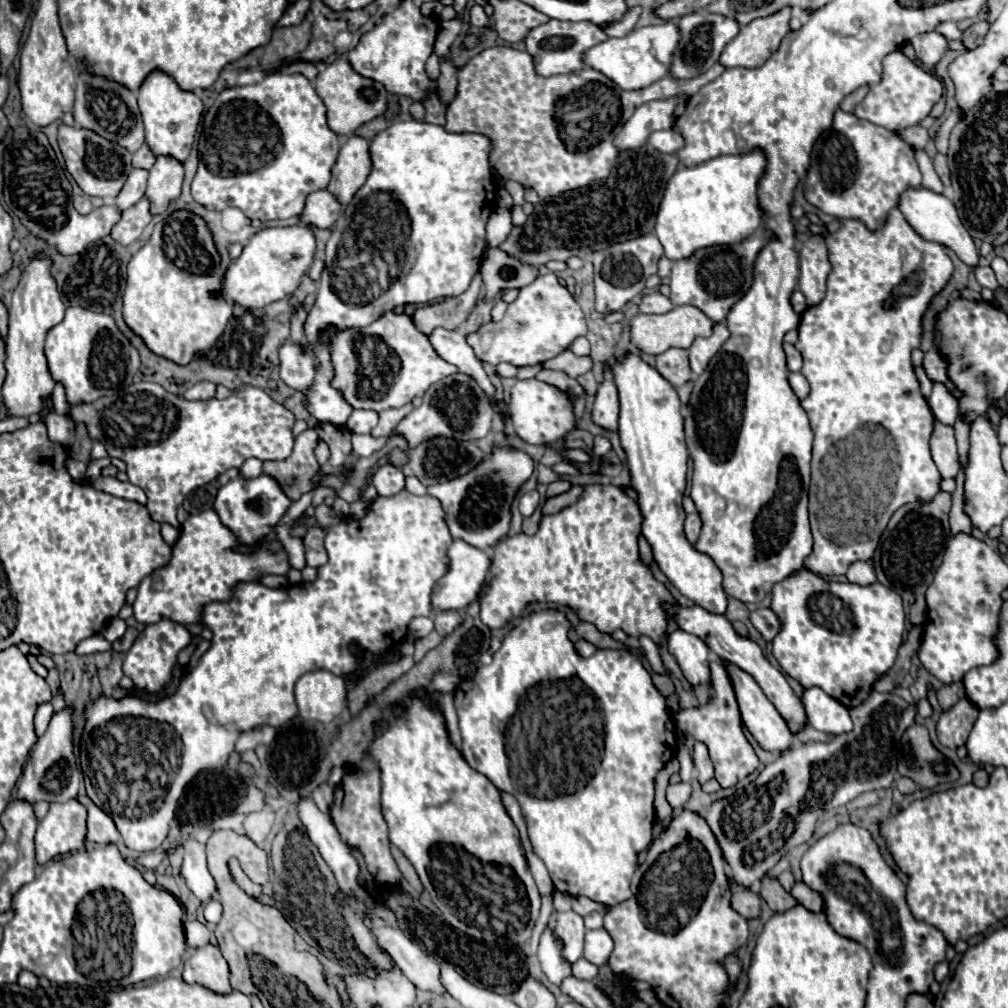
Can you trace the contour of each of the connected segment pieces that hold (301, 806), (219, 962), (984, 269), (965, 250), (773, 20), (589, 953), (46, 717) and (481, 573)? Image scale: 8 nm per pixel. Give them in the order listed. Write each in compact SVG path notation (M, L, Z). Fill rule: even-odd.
M302 796L296 802L296 812L312 844L320 850L322 858L334 872L338 886L346 888L346 892L364 892L364 888L358 884L358 864L350 854L350 848L340 840L332 818L318 810L312 796Z
M206 944L196 948L196 952L184 962L182 978L188 984L202 984L218 994L232 992L228 982L228 964L218 946Z
M978 266L974 272L976 272L976 280L980 282L980 286L986 286L986 288L990 288L990 290L996 290L996 288L998 288L994 270L992 270L990 266Z
M918 188L918 190L910 190L910 192L904 192L902 194L902 200L900 200L900 210L902 214L906 216L906 220L910 220L912 228L926 240L934 240L934 242L940 242L948 248L952 248L958 258L968 264L970 268L976 268L978 266L978 252L976 252L976 246L974 246L974 240L970 238L970 234L966 232L966 228L962 226L960 222L960 216L954 208L954 204L946 198L946 196L940 196L936 192L930 192L926 188Z
M786 8L786 12L776 12L774 16L758 18L742 26L738 36L722 50L718 62L724 68L762 66L778 50L782 36L790 30L790 18L790 8Z
M600 928L600 930L588 930L586 932L586 944L584 944L584 958L596 966L602 966L608 962L608 956L614 948L614 942L610 934Z
M50 702L43 703L38 707L34 717L35 733L38 736L42 736L42 732L46 732L53 713L53 706Z
M454 538L454 542L450 544L450 570L434 586L432 608L436 612L442 612L442 608L446 608L446 610L464 610L472 600L476 600L476 596L478 596L478 592L480 592L480 588L486 580L488 570L490 570L490 558L484 550L470 546L460 538Z

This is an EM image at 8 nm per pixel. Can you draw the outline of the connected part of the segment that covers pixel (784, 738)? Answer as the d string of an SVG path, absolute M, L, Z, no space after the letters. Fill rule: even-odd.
M722 660L722 664L724 664L724 668L730 674L730 682L734 686L734 694L736 694L736 700L738 700L738 706L740 706L742 722L752 732L752 736L760 742L760 746L766 748L766 750L770 750L770 752L790 748L790 744L794 742L794 736L790 736L790 728L786 728L786 720L782 720L782 716L778 714L778 710L774 708L774 704L766 698L766 694L758 686L758 682L748 672L744 672L742 668L738 668L736 664L726 662L726 660Z

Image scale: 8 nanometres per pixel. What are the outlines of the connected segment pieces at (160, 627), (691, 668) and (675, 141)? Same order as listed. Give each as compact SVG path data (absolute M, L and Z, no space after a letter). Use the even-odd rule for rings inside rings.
M160 620L158 624L150 624L144 628L144 632L136 638L132 648L126 652L124 658L124 674L132 678L134 688L148 692L148 694L158 694L172 682L172 668L176 664L178 652L186 648L192 640L192 634L182 626L174 624L172 620Z
M674 630L666 636L668 652L680 664L686 680L692 686L710 682L710 668L708 668L708 648L702 638L688 634L684 630Z
M676 130L652 132L648 142L650 142L654 148L658 148L660 152L666 152L666 154L676 154L676 152L684 146L684 138L682 138Z

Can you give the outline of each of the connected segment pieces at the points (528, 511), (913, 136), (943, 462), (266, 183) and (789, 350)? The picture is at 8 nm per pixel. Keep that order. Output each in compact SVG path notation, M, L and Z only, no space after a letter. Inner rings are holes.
M534 490L534 492L528 492L528 494L522 494L520 500L518 500L518 506L520 506L520 512L522 516L532 516L534 510L538 508L540 504L540 494Z
M914 126L914 128L906 128L906 130L902 130L902 132L898 132L910 146L914 146L916 150L918 148L924 148L926 144L928 144L928 140L930 140L930 136L928 136L928 130L926 128L922 128L922 126Z
M936 422L932 438L930 438L930 448L932 448L932 458L934 458L942 478L954 478L960 470L954 428Z
M272 72L258 84L222 90L206 112L192 196L210 210L236 206L260 222L300 216L306 196L328 186L338 150L340 140L326 124L326 106L314 86L304 76Z
M784 342L782 348L784 348L784 354L786 354L786 368L792 370L792 372L798 372L802 368L800 352L792 344L788 344L788 342Z

